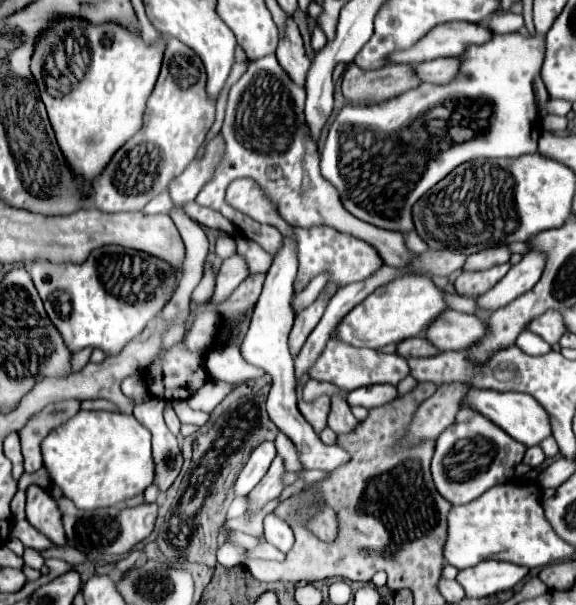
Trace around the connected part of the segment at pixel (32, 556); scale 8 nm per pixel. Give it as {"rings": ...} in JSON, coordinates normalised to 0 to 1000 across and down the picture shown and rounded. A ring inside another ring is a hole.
{"rings":[[[47,906],[43,916],[40,916],[40,926],[43,926],[43,936],[50,936],[50,939],[61,939],[61,942],[75,939],[75,922],[71,922],[71,916],[64,909]]]}

